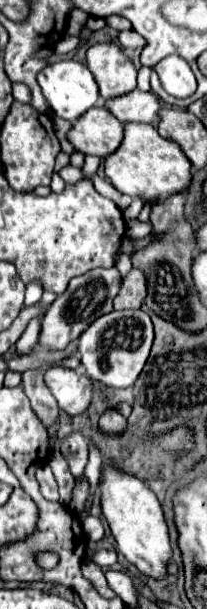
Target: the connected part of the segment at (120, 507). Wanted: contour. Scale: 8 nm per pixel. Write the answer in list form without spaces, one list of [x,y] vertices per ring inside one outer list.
[[[105,467],[101,475],[101,509],[117,541],[117,551],[123,553],[125,559],[133,563],[141,575],[153,577],[157,581],[165,579],[169,575],[167,565],[173,559],[173,551],[163,509],[149,485],[137,477],[119,473],[113,467]]]

